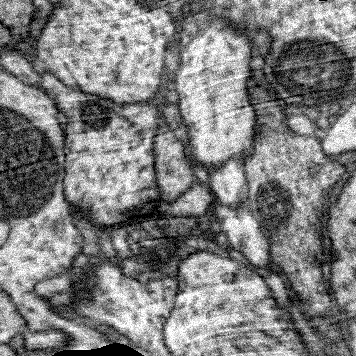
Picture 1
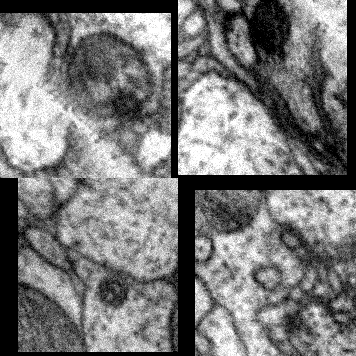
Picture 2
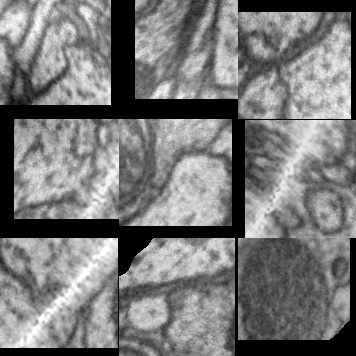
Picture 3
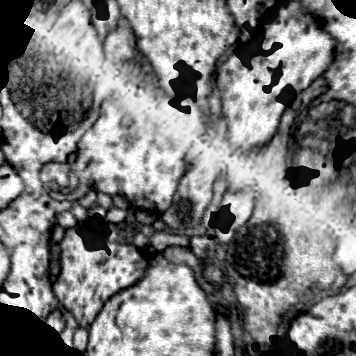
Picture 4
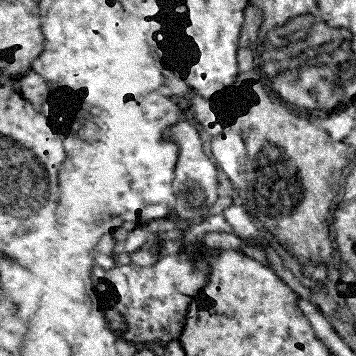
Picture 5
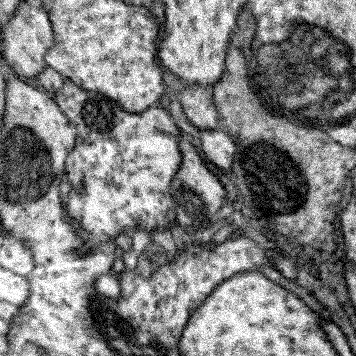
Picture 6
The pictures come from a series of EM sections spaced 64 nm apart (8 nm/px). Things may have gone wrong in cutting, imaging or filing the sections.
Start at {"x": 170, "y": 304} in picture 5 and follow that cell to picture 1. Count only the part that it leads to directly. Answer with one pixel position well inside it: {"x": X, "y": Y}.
{"x": 139, "y": 311}

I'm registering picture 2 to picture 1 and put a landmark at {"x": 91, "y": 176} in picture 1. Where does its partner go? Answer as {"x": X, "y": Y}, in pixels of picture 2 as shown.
{"x": 302, "y": 199}

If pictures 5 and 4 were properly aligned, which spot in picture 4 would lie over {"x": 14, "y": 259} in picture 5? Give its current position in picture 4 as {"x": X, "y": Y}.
{"x": 17, "y": 158}

